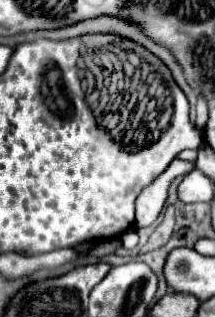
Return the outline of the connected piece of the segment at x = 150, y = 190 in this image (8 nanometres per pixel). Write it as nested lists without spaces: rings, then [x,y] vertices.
[[[173,159],[171,165],[151,185],[147,185],[139,193],[139,197],[135,201],[135,209],[137,209],[137,213],[135,213],[135,225],[137,227],[147,227],[147,225],[151,225],[159,217],[159,213],[161,213],[161,209],[165,205],[171,181],[177,175],[187,173],[189,169],[195,169],[195,165],[189,163],[189,161]]]

